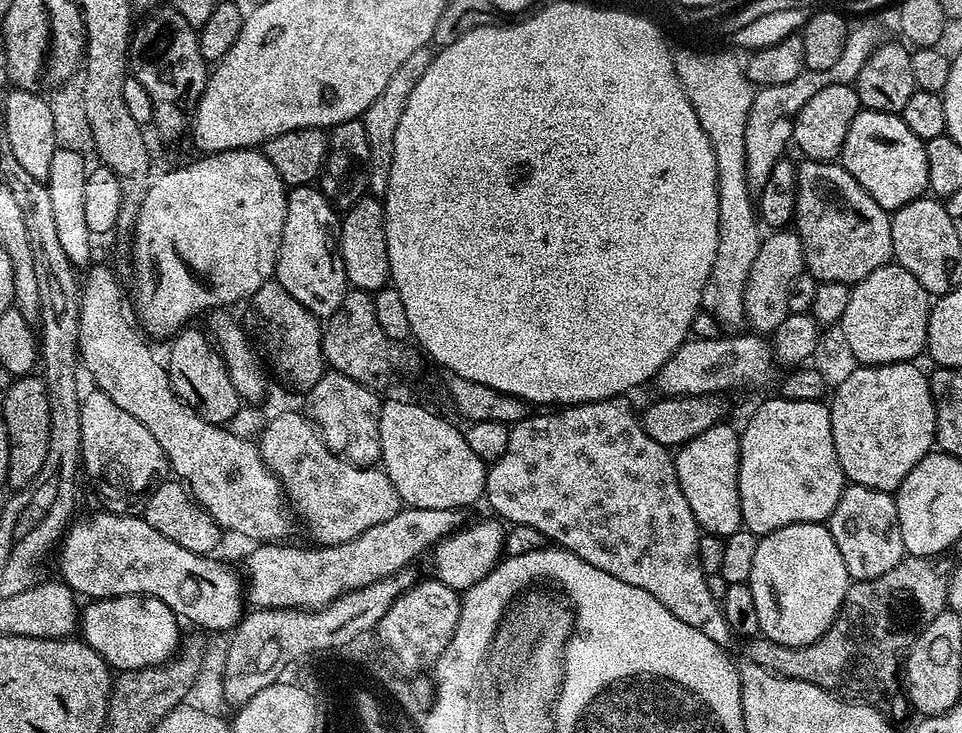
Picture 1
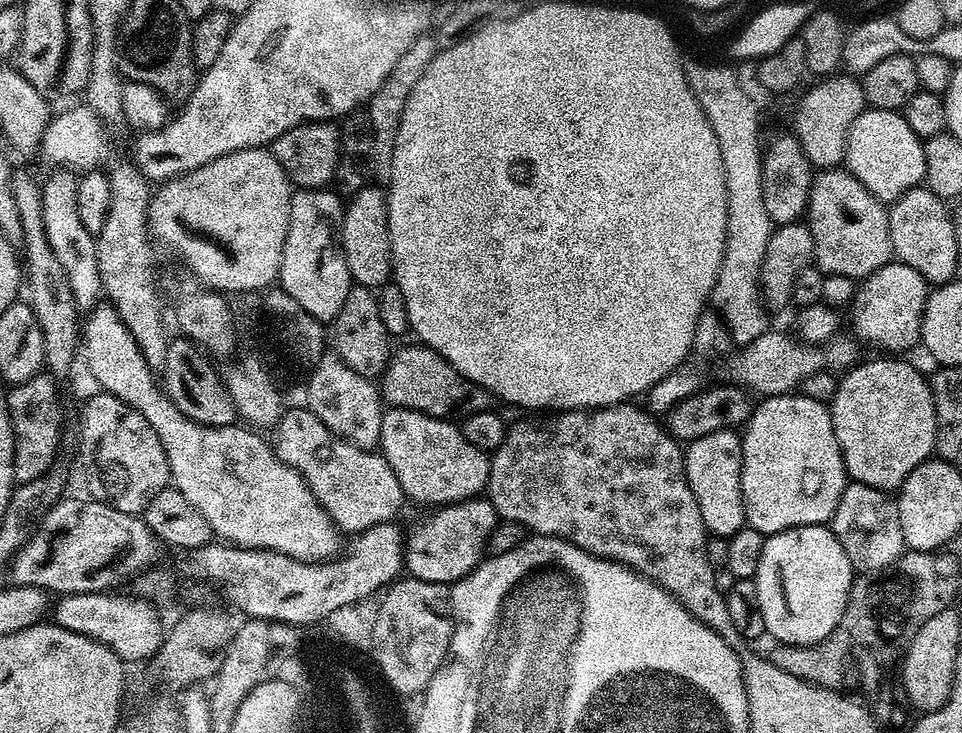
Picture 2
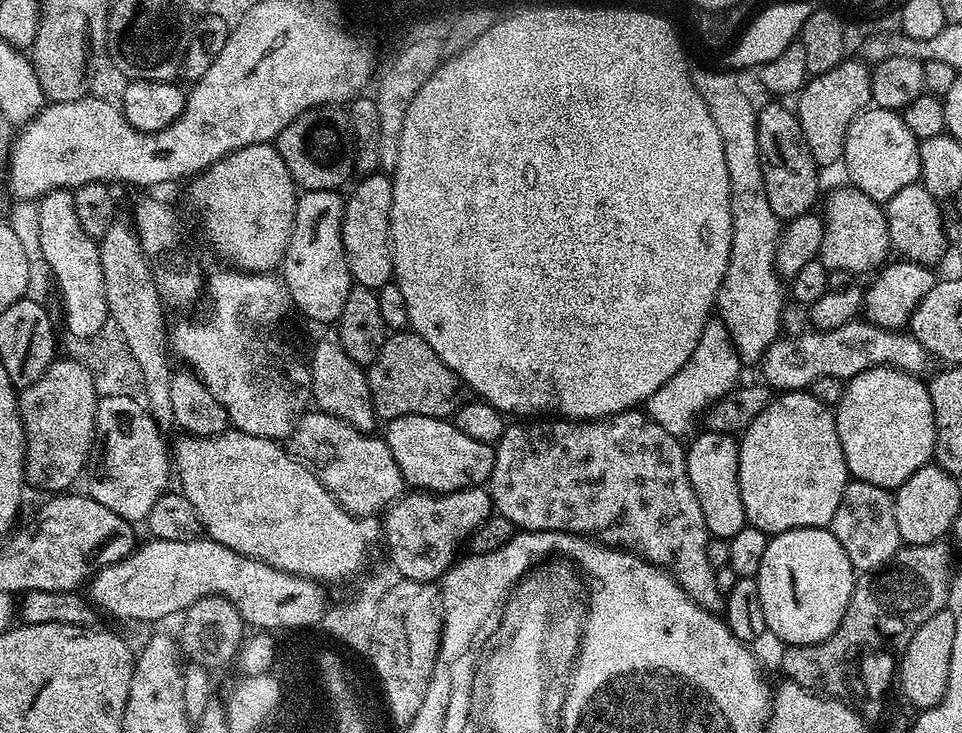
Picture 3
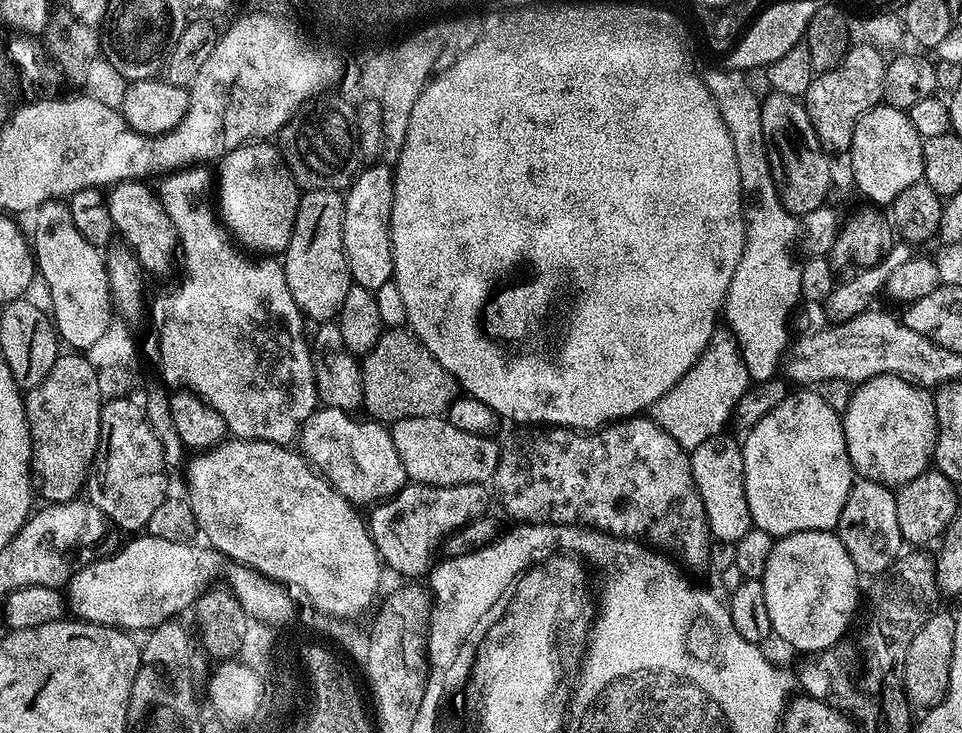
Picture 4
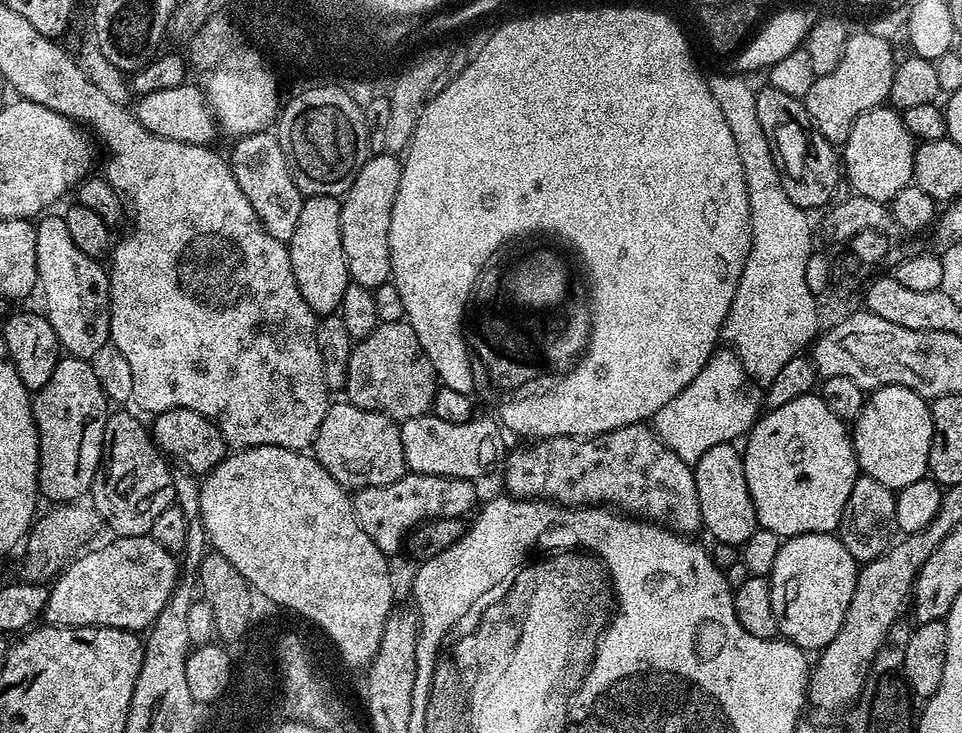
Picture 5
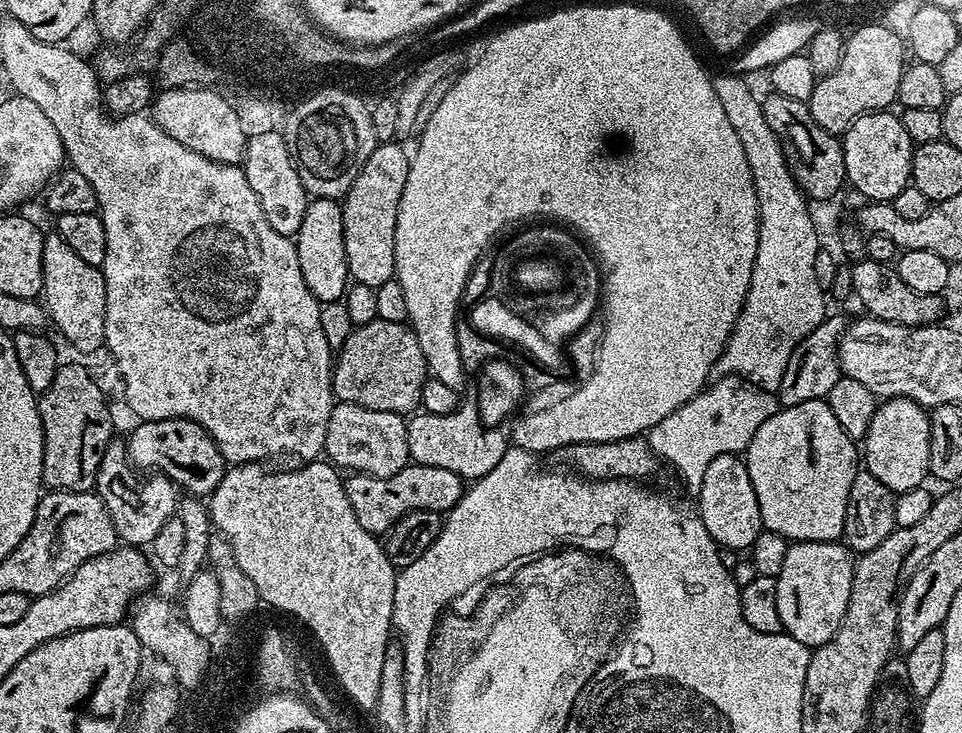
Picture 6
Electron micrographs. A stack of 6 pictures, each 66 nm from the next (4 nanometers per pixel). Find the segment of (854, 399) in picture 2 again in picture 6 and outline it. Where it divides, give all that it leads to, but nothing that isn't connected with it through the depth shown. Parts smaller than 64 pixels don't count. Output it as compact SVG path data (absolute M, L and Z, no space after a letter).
M893 396L885 399L870 418L870 426L862 441L862 464L867 472L874 474L882 486L894 493L921 487L924 476L929 475L930 416L910 398Z

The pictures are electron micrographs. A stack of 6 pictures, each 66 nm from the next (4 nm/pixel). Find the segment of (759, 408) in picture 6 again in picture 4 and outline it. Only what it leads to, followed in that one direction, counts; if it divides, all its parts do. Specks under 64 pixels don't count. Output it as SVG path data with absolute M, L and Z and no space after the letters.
M717 330L708 339L708 345L696 359L696 365L671 388L654 402L650 409L652 421L670 438L674 438L686 450L702 446L706 438L721 435L730 424L736 411L736 404L749 391L750 377L740 348L727 331Z

